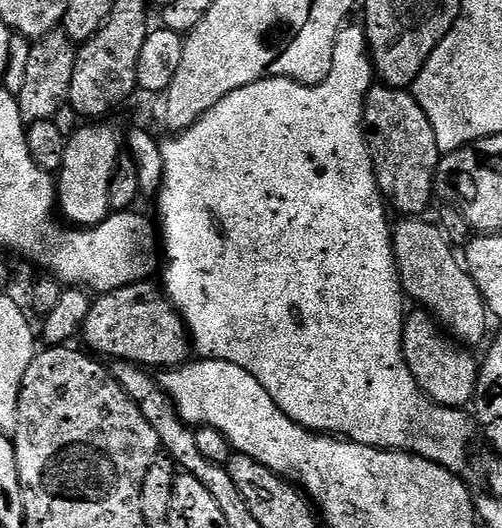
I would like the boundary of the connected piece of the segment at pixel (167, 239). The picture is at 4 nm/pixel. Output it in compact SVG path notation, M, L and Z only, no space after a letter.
M362 24L350 25L340 29L333 47L333 65L320 85L302 85L288 77L266 77L254 81L225 95L205 111L197 123L171 135L167 142L162 142L165 171L163 186L157 194L158 224L161 226L162 244L163 241L167 244L168 257L162 284L168 301L187 324L194 352L203 359L237 363L237 367L245 367L245 371L249 371L249 375L253 375L253 379L257 379L257 383L269 391L269 399L273 399L273 403L277 403L277 407L281 407L281 411L285 411L285 415L293 419L295 425L320 435L338 435L348 441L372 445L378 449L415 453L446 469L463 471L459 469L466 467L467 456L471 453L471 440L477 437L472 418L468 414L466 417L462 408L449 409L432 401L417 383L417 379L413 379L405 363L405 294L399 281L399 268L391 242L393 227L387 223L389 209L383 194L379 192L363 127L363 102L373 88L373 66L367 48L367 34Z

